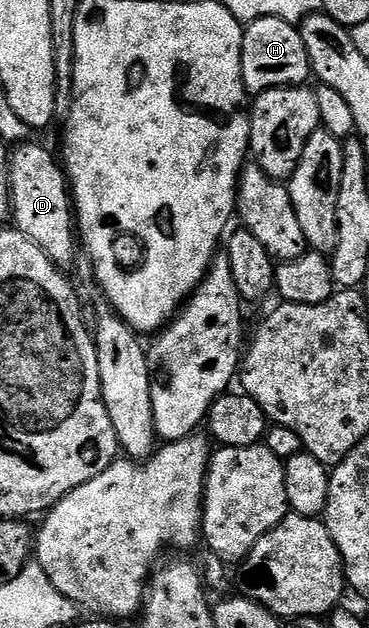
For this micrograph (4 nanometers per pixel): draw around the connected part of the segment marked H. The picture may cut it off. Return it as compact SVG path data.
M274 17L248 22L241 44L241 78L250 94L265 93L268 89L301 87L310 77L307 47L303 47L301 30L294 22Z

